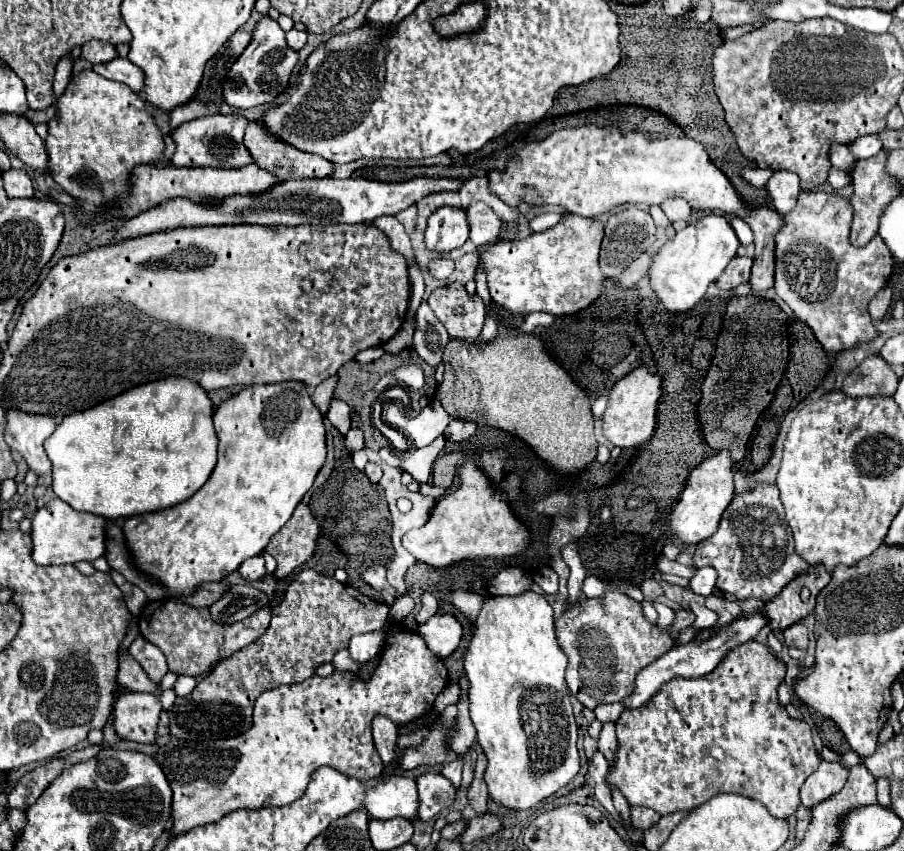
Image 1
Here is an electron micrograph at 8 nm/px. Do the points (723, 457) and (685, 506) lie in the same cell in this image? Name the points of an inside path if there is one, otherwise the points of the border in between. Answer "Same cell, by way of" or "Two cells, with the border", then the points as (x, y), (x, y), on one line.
Same cell, by way of (719, 494)

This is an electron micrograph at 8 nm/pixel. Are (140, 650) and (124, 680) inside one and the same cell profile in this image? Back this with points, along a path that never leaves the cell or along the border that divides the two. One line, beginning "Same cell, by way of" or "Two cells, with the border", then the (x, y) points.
Two cells, with the border (128, 649), (131, 656), (147, 673), (147, 676), (155, 684), (159, 685)

